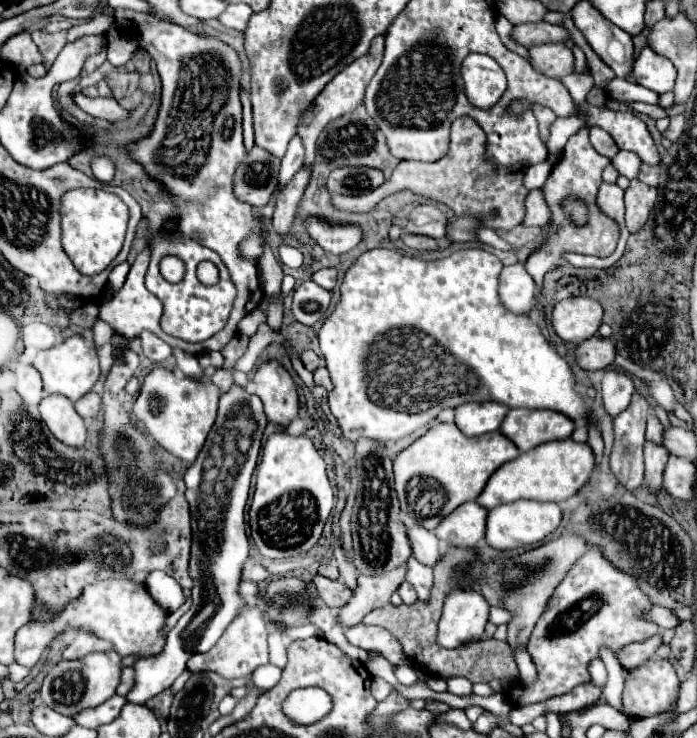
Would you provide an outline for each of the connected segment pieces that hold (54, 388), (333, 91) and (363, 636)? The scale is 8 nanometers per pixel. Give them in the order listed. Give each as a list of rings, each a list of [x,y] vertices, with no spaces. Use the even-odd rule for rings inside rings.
[[[70,336],[62,344],[38,352],[32,366],[40,372],[46,394],[62,394],[62,396],[70,398],[72,402],[76,402],[86,392],[90,392],[94,382],[100,378],[96,348],[92,342],[84,340],[82,336]]]
[[[378,36],[378,38],[372,40],[372,46],[370,46],[368,54],[362,56],[362,58],[358,58],[358,60],[354,60],[350,66],[346,66],[346,68],[322,90],[322,94],[314,100],[314,106],[312,106],[310,110],[306,110],[306,114],[302,116],[302,122],[298,124],[298,130],[296,130],[296,132],[302,136],[302,142],[304,142],[304,148],[306,148],[306,160],[304,160],[304,164],[312,164],[312,162],[314,162],[314,144],[316,144],[318,134],[324,130],[324,126],[326,126],[330,120],[334,120],[334,118],[338,118],[338,116],[342,116],[342,114],[348,114],[350,110],[356,110],[356,108],[362,104],[364,94],[366,94],[366,86],[368,86],[370,78],[374,76],[374,72],[378,70],[380,62],[382,62],[382,54],[384,54],[384,36]]]
[[[358,624],[358,626],[352,626],[352,628],[344,628],[344,636],[348,638],[348,642],[352,646],[358,646],[362,650],[378,650],[378,652],[382,652],[384,658],[388,662],[392,662],[394,666],[396,664],[412,666],[412,662],[402,656],[402,650],[400,650],[398,642],[386,630],[380,630],[378,626]]]

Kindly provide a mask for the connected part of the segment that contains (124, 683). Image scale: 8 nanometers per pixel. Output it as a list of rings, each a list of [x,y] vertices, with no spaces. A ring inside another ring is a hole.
[[[126,666],[124,670],[122,670],[122,678],[120,678],[120,686],[118,686],[118,694],[120,696],[126,696],[130,690],[132,690],[132,686],[134,686],[134,668],[132,666]]]

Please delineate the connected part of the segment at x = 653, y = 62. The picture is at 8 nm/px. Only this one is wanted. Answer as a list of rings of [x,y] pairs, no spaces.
[[[646,46],[634,62],[634,78],[640,86],[664,94],[674,88],[676,70],[668,58],[656,54],[650,46]]]

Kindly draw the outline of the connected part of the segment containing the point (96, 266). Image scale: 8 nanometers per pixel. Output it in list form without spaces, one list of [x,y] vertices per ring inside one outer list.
[[[70,190],[62,198],[62,246],[77,270],[84,275],[100,274],[120,252],[128,224],[124,202],[102,190]]]

